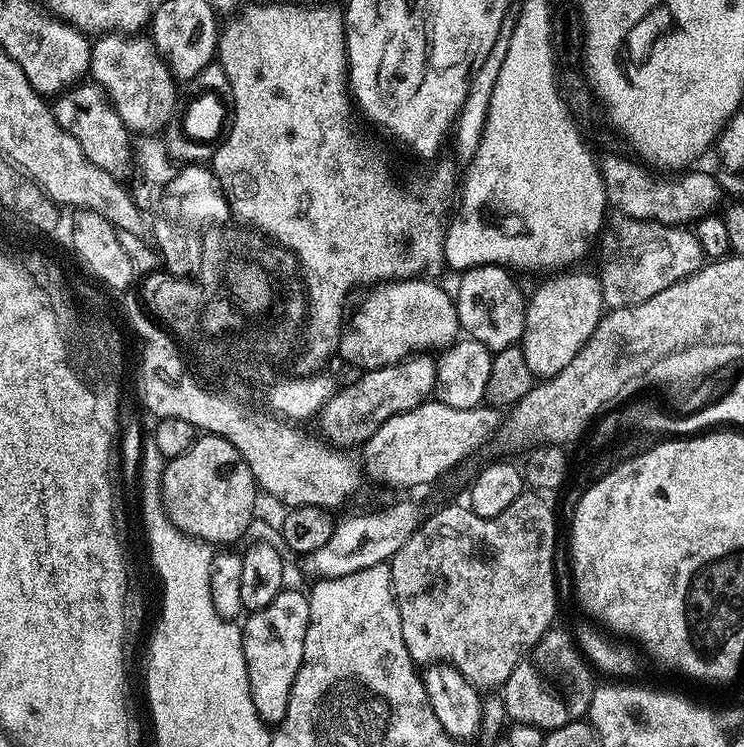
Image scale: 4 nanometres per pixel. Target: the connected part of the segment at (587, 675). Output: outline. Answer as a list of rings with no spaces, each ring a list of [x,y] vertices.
[[[553,626],[538,643],[532,645],[524,659],[514,666],[510,678],[502,685],[505,714],[509,721],[551,730],[566,726],[571,720],[587,717],[592,701],[593,669],[576,648],[567,631]]]

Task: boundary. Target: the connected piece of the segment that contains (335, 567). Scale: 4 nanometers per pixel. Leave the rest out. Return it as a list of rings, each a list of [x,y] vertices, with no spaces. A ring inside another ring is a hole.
[[[400,500],[385,512],[364,512],[361,516],[348,516],[337,523],[330,542],[303,557],[304,572],[316,580],[333,580],[370,566],[388,564],[392,555],[403,546],[422,523],[422,515],[408,500]]]

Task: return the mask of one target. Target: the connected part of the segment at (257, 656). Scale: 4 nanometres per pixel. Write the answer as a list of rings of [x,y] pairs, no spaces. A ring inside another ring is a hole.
[[[285,590],[277,594],[270,606],[248,612],[246,618],[248,621],[243,621],[242,635],[250,698],[254,698],[254,710],[258,710],[265,724],[279,726],[286,718],[294,678],[302,662],[308,629],[308,597],[303,591]]]

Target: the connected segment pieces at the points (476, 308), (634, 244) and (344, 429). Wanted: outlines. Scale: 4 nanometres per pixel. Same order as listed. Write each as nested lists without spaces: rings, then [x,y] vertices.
[[[479,264],[459,277],[460,285],[454,288],[454,299],[460,327],[471,339],[482,342],[493,353],[501,352],[521,343],[524,334],[526,296],[520,293],[513,273],[498,264]]]
[[[617,219],[616,232],[605,231],[599,237],[600,272],[598,279],[609,309],[641,304],[654,294],[662,294],[666,286],[693,276],[706,263],[706,255],[695,231],[662,225],[656,221]]]
[[[416,354],[399,364],[365,371],[349,388],[343,388],[333,392],[324,403],[318,421],[327,443],[341,450],[352,450],[348,448],[355,444],[362,446],[390,417],[429,403],[436,390],[436,360],[428,354]]]

